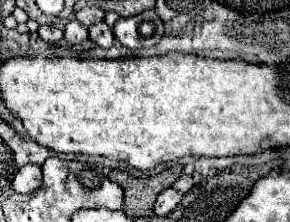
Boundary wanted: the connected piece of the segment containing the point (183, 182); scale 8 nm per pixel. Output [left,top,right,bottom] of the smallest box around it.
[173,172,201,192]

